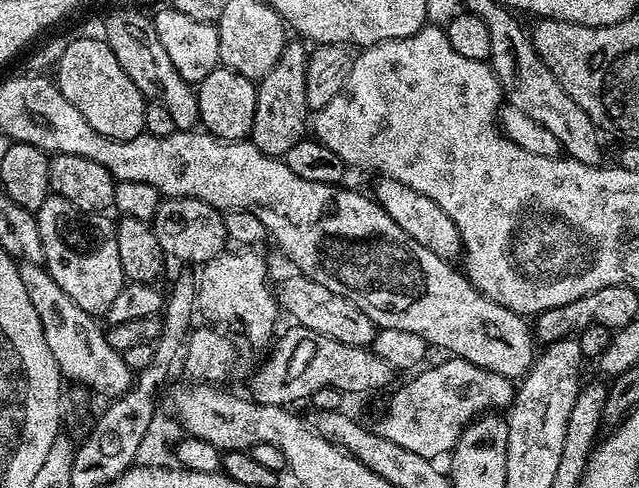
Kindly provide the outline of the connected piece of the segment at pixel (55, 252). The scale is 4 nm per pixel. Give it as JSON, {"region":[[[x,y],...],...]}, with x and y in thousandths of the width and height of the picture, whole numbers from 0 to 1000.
{"region":[[[85,398],[74,400],[53,439],[67,506],[64,533],[83,578],[89,578],[127,635],[166,641],[196,580],[189,520],[183,520],[182,453],[160,434],[121,430],[114,414],[102,414],[102,406]]]}

